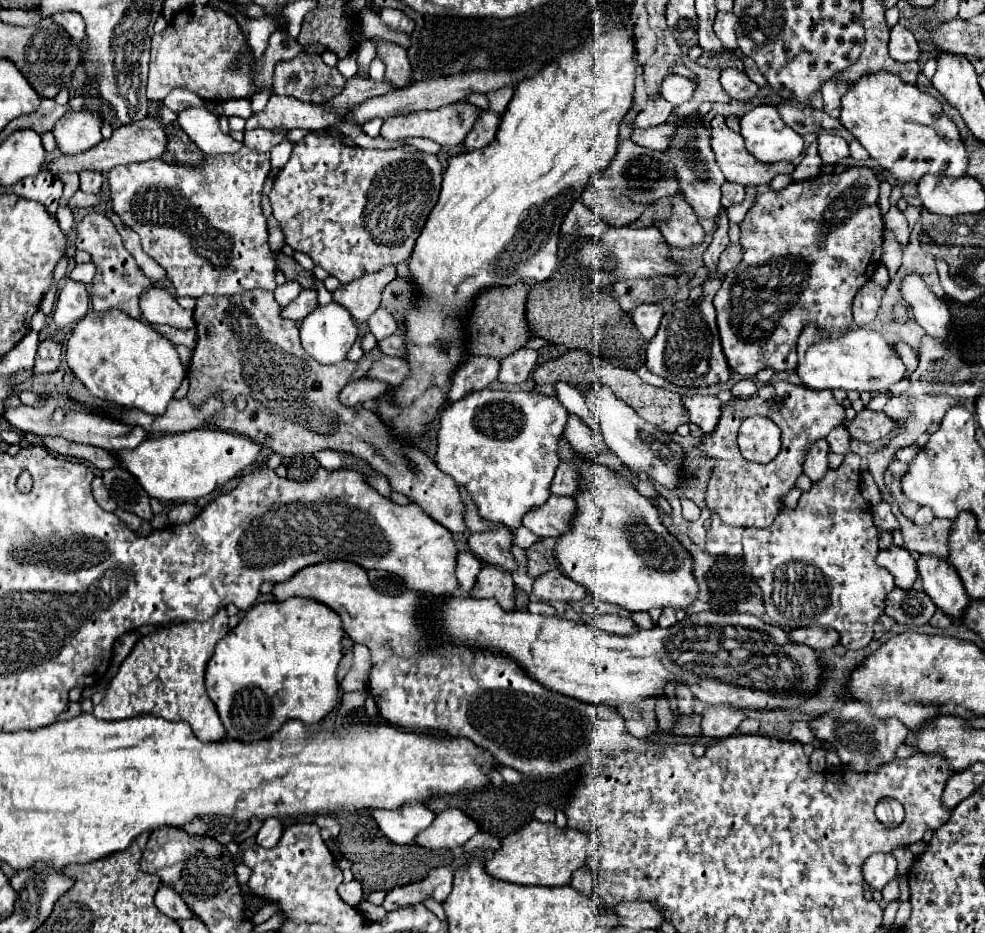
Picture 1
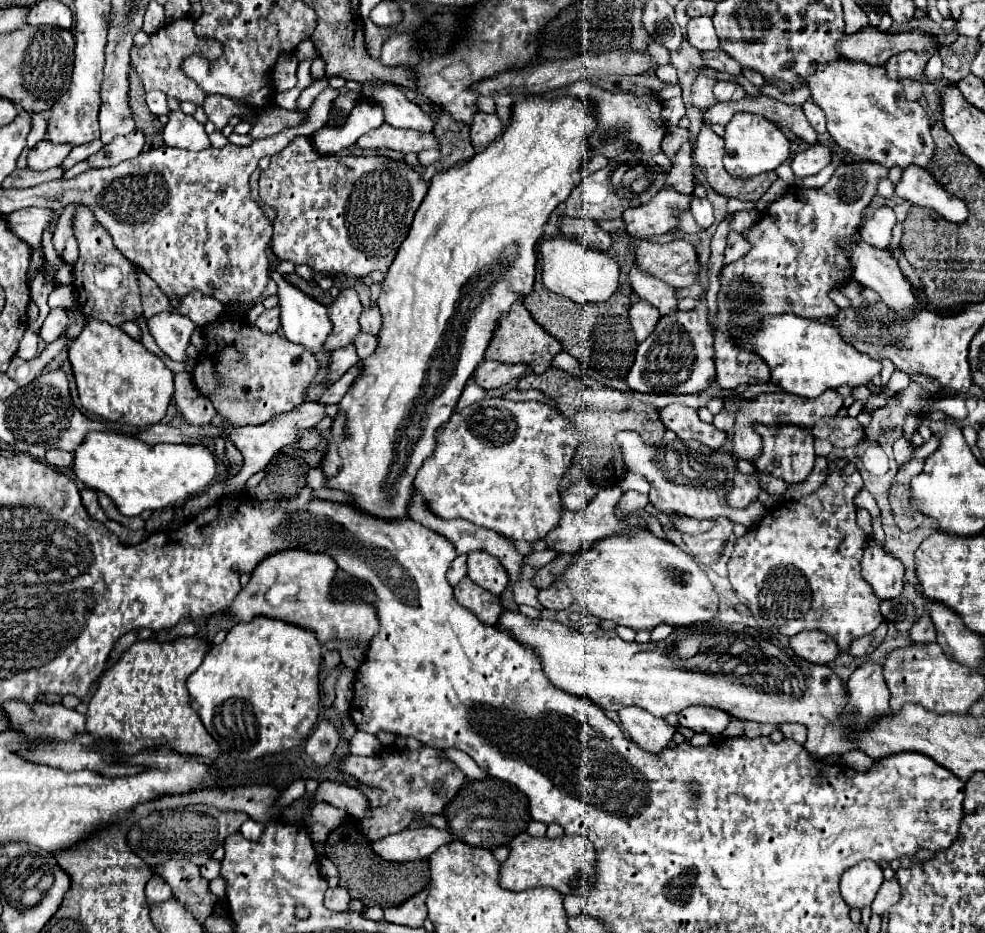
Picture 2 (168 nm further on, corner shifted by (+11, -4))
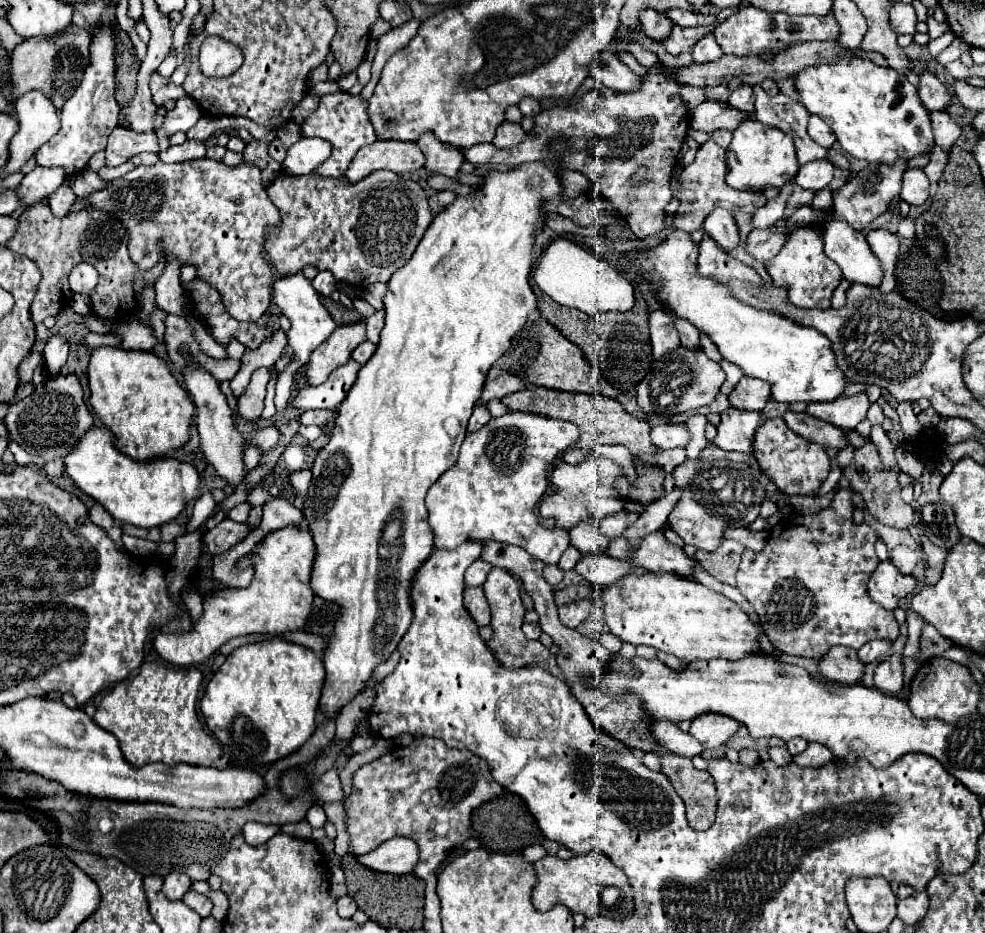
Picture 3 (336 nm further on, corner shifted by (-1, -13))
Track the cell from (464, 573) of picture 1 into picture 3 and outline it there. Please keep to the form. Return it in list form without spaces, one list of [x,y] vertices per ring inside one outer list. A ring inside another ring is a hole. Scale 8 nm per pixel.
[[[475,560],[475,562],[467,568],[467,572],[465,572],[465,586],[481,586],[481,584],[485,582],[485,578],[487,578],[487,574],[489,574],[491,568],[493,568],[493,566],[489,566],[489,564],[483,562],[483,560]]]

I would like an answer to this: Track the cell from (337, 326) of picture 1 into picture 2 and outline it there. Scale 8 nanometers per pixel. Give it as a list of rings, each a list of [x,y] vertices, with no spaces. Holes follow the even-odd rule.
[[[273,271],[273,281],[277,283],[277,297],[279,297],[279,309],[281,309],[281,329],[283,329],[283,335],[297,343],[297,345],[303,345],[307,347],[311,353],[319,353],[323,349],[323,343],[327,339],[327,335],[331,333],[331,321],[327,317],[327,309],[317,303],[315,299],[311,299],[309,295],[305,295],[303,291],[299,291],[295,285],[291,285],[283,275],[279,275],[277,271]]]

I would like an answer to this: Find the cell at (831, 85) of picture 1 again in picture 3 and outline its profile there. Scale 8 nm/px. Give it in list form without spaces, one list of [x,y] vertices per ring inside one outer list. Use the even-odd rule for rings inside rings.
[[[811,114],[809,116],[809,136],[817,144],[821,144],[823,148],[831,148],[833,142],[837,140],[835,134],[833,134],[833,130],[831,130],[831,126],[827,122],[823,122],[817,114]]]

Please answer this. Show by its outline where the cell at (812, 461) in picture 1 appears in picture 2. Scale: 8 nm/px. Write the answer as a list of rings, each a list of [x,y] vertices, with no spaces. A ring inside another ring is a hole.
[[[755,425],[755,431],[761,435],[761,441],[763,441],[761,455],[755,459],[757,471],[779,477],[787,481],[789,485],[805,481],[805,477],[811,473],[813,463],[815,463],[813,435],[807,429],[801,429],[797,425],[785,425],[785,427],[781,425],[781,429],[765,429],[763,425]]]

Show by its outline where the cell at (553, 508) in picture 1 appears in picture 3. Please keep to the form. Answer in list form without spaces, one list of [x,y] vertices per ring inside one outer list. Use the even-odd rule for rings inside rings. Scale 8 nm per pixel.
[[[655,530],[641,538],[639,544],[631,544],[629,538],[609,538],[607,556],[629,562],[631,566],[643,566],[651,572],[677,572],[691,576],[693,560],[685,556],[683,548],[671,544],[663,530]]]

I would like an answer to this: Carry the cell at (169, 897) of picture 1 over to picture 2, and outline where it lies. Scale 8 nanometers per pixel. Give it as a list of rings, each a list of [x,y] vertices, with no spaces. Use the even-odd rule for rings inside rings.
[[[155,873],[151,877],[151,881],[147,883],[147,889],[145,889],[145,895],[147,895],[147,901],[149,903],[163,903],[171,897],[171,889],[169,885]]]

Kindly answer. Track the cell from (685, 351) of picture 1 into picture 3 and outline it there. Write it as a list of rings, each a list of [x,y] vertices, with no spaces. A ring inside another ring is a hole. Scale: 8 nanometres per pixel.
[[[677,346],[667,352],[663,358],[655,360],[649,374],[637,386],[637,404],[645,414],[663,414],[673,416],[679,412],[693,412],[701,406],[707,406],[719,394],[719,386],[725,382],[725,372],[721,366],[705,356],[701,348],[691,350]]]

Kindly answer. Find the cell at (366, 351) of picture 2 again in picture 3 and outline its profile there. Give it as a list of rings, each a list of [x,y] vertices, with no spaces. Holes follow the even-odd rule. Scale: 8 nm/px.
[[[361,342],[355,350],[353,350],[353,354],[351,354],[351,358],[355,360],[355,362],[359,362],[359,364],[365,364],[373,354],[375,354],[375,350],[377,350],[377,344],[373,344],[373,342]]]

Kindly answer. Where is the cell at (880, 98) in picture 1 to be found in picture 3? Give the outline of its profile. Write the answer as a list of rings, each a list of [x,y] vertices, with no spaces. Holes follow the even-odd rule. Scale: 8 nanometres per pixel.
[[[867,58],[851,62],[823,62],[815,68],[805,68],[795,78],[801,104],[811,114],[819,114],[833,132],[841,148],[867,162],[883,162],[893,166],[897,160],[927,156],[935,136],[927,108],[917,98],[917,88],[905,74],[877,66]]]

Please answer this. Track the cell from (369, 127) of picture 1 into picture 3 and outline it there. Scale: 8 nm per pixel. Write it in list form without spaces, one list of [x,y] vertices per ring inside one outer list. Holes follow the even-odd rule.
[[[301,138],[287,152],[283,168],[285,168],[285,172],[289,172],[293,176],[311,174],[325,162],[325,158],[331,156],[331,148],[333,146],[321,138]]]

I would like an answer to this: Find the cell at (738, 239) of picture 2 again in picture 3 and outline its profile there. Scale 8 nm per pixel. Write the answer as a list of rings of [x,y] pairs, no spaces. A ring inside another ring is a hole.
[[[751,230],[747,236],[745,252],[751,254],[755,260],[769,262],[785,244],[785,232],[771,232],[771,230]]]

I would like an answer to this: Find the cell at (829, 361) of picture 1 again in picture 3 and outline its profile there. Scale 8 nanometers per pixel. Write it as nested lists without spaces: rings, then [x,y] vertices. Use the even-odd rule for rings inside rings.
[[[681,230],[667,236],[663,244],[637,252],[637,270],[653,284],[661,308],[673,310],[709,334],[721,356],[737,364],[743,374],[769,382],[777,402],[833,402],[843,396],[849,380],[837,366],[831,340],[825,334],[731,298],[727,286],[697,274],[697,254],[697,244]]]

